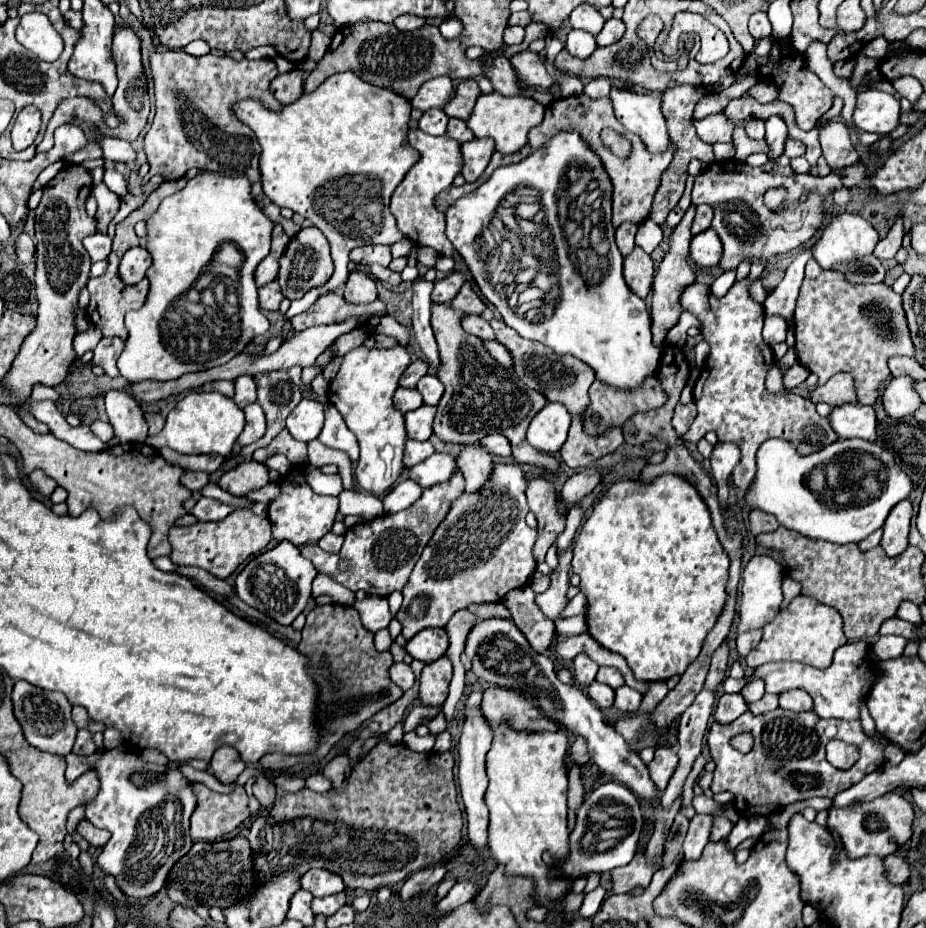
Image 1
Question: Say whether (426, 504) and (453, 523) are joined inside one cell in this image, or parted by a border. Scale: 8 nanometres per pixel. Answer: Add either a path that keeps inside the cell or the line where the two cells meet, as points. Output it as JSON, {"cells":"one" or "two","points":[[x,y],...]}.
{"cells":"two","points":[[430,541],[433,533],[437,530],[438,524],[441,524],[446,512],[449,512],[450,504],[453,504],[453,501],[461,495]]}

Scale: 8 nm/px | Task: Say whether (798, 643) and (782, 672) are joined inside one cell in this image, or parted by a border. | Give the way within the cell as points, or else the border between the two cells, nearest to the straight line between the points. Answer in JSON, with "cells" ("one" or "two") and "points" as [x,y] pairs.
{"cells":"two","points":[[756,672],[761,665],[785,661],[804,663],[817,669],[826,669],[831,665],[835,651],[845,645],[845,643],[848,643],[848,641]]}

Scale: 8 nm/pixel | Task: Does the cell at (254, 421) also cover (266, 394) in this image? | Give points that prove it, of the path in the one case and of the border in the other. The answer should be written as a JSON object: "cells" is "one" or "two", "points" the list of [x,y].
{"cells":"two","points":[[240,456],[243,447],[263,437],[266,431],[265,412],[256,402]]}

